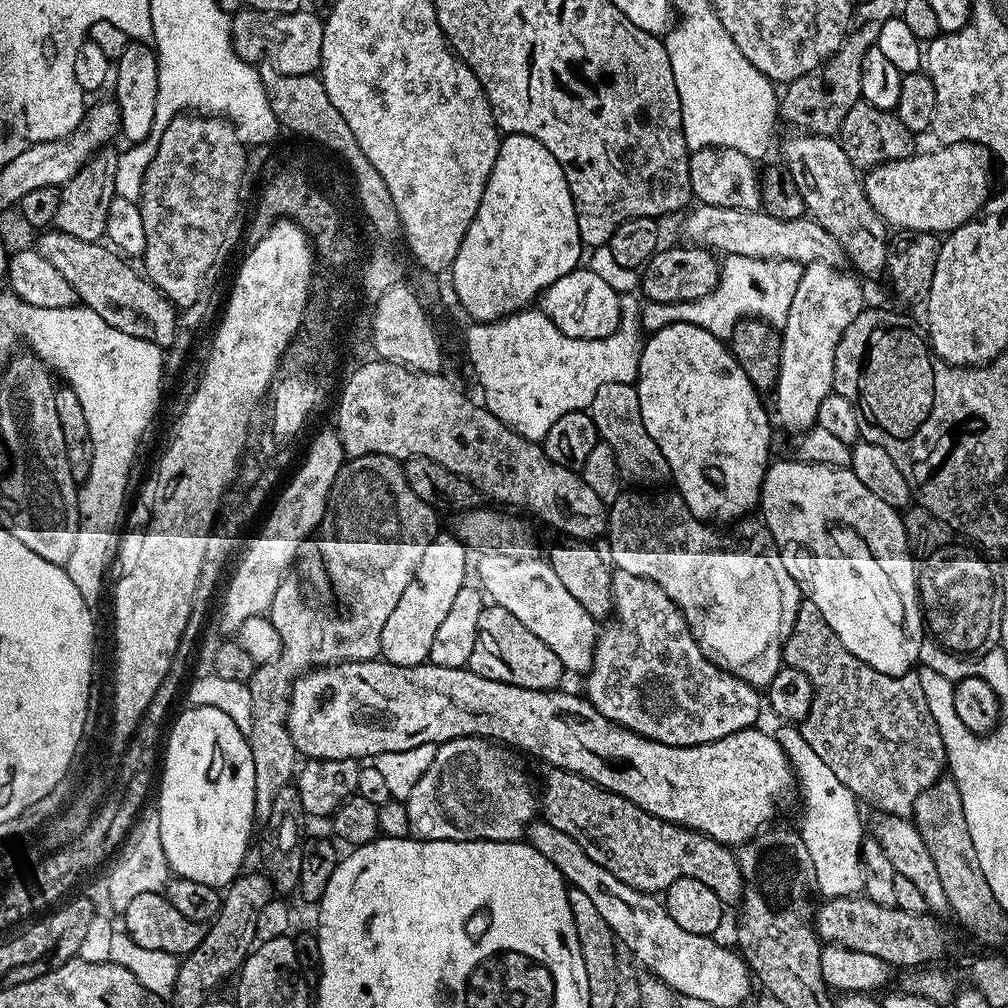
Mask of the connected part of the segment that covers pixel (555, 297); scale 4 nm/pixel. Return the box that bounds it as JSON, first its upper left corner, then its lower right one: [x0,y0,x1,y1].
[538,266,622,340]

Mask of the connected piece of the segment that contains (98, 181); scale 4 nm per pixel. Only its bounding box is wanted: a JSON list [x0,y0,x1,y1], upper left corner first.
[54,146,118,242]

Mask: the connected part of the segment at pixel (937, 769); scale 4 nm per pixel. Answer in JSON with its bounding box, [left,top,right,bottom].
[784,599,946,816]

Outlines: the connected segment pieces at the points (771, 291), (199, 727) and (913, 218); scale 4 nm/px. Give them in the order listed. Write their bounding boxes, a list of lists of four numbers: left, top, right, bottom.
[[642,254,803,340],[158,706,256,889],[863,144,993,234]]

